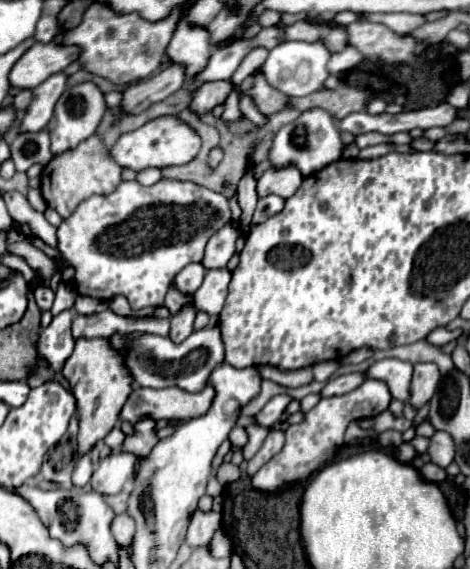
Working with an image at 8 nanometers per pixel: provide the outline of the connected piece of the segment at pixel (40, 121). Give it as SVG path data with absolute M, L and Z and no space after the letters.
M57 72L33 90L33 102L27 108L27 114L19 126L21 132L39 132L47 126L49 118L53 116L53 108L59 96L67 88L67 78L69 76L65 72Z

